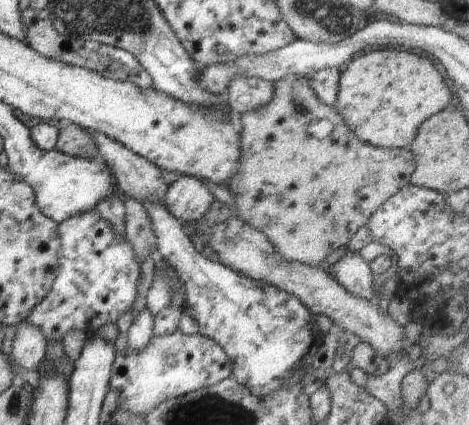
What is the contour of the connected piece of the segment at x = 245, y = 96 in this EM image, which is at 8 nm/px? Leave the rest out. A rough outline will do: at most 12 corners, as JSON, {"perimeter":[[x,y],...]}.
{"perimeter":[[238,77],[225,93],[228,108],[244,114],[265,107],[274,84]]}

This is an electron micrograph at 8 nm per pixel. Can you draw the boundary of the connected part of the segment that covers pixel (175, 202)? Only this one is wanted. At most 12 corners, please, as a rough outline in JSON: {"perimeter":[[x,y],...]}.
{"perimeter":[[200,179],[169,184],[165,204],[187,223],[202,220],[215,200]]}

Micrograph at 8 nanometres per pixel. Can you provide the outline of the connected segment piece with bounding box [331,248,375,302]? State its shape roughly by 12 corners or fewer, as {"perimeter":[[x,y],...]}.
{"perimeter":[[345,250],[331,275],[370,302],[374,274],[359,251]]}

